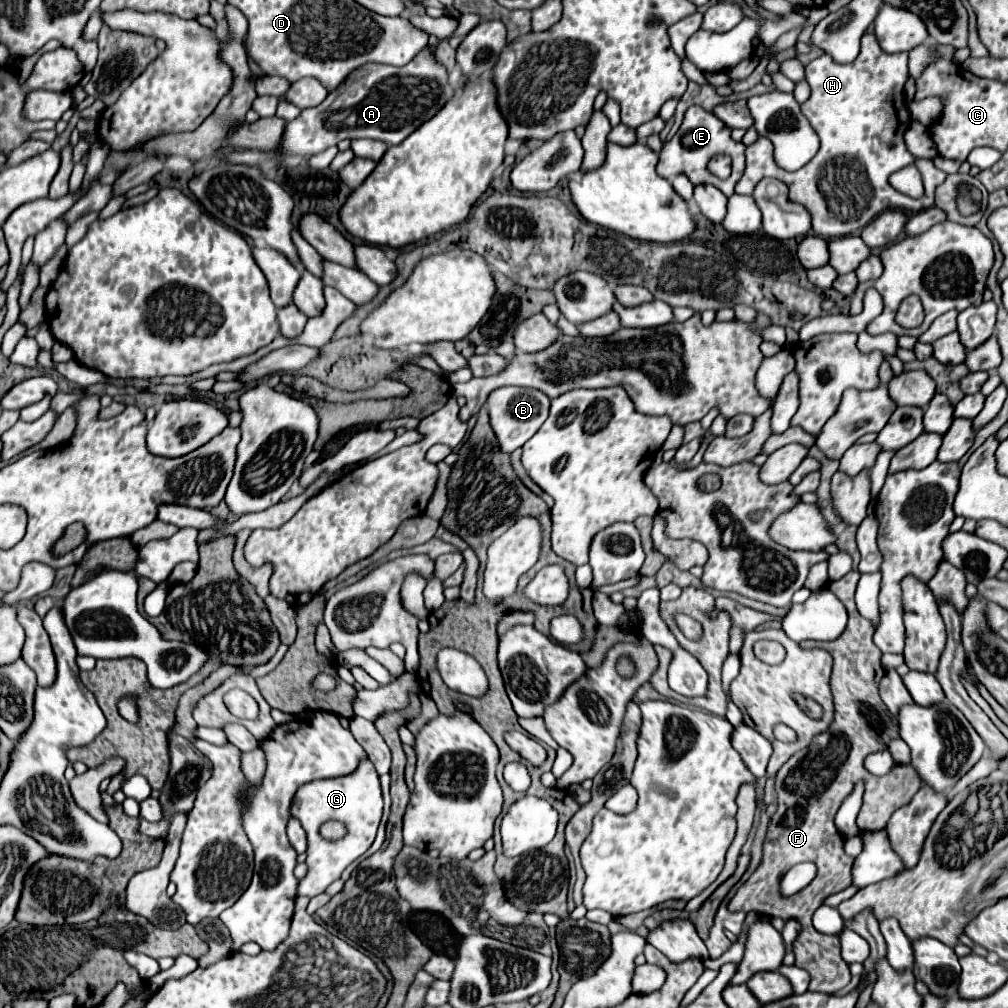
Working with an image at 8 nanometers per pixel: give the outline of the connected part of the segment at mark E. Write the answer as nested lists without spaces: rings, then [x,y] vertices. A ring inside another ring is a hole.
[[[692,106],[684,114],[684,120],[682,120],[682,126],[678,128],[678,132],[664,144],[656,168],[658,168],[658,174],[662,178],[666,178],[666,180],[670,180],[672,176],[684,174],[684,176],[688,176],[688,180],[694,186],[698,186],[698,184],[714,184],[726,196],[732,196],[736,182],[744,174],[744,144],[732,140],[730,128],[722,120],[718,120],[712,112],[708,112],[708,110],[700,108],[700,106]],[[714,154],[732,156],[732,176],[728,180],[720,180],[720,178],[716,178],[714,174],[710,174],[706,170],[706,164]]]

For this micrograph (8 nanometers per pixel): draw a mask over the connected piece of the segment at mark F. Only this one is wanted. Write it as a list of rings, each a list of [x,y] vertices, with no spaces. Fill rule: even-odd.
[[[852,570],[844,578],[826,584],[826,588],[830,592],[834,592],[838,598],[842,598],[842,604],[848,610],[848,626],[846,626],[846,630],[836,640],[818,642],[818,646],[824,648],[824,650],[828,650],[832,654],[832,660],[834,660],[832,680],[830,680],[832,696],[834,696],[834,708],[836,708],[834,722],[832,722],[832,726],[824,734],[818,734],[806,750],[796,752],[778,770],[778,772],[784,772],[786,778],[784,778],[784,782],[776,780],[776,784],[778,784],[778,810],[770,818],[770,824],[768,824],[766,840],[764,840],[764,846],[762,846],[762,862],[758,864],[758,868],[754,870],[754,874],[736,890],[734,898],[728,904],[730,912],[760,912],[760,916],[768,916],[768,918],[780,916],[784,920],[796,918],[802,924],[802,932],[798,934],[798,944],[794,944],[796,966],[804,968],[810,974],[808,990],[810,992],[824,992],[824,994],[834,994],[834,992],[838,992],[840,988],[844,988],[850,982],[848,964],[842,962],[842,958],[840,958],[840,942],[836,938],[832,938],[832,936],[822,936],[818,930],[810,930],[812,914],[822,904],[822,900],[826,896],[830,896],[834,892],[840,892],[840,890],[844,890],[844,888],[848,888],[852,884],[852,878],[850,878],[850,866],[852,866],[852,862],[846,862],[844,852],[836,852],[836,826],[834,826],[836,810],[840,808],[842,800],[852,792],[854,784],[858,780],[866,780],[864,804],[862,804],[862,810],[860,810],[860,828],[862,830],[884,830],[884,826],[890,820],[892,812],[898,810],[900,806],[908,804],[912,800],[912,796],[916,794],[916,790],[920,788],[920,784],[914,784],[914,782],[902,782],[902,780],[900,782],[898,780],[896,782],[888,782],[888,780],[880,780],[880,778],[872,776],[864,768],[864,758],[870,752],[874,752],[874,750],[886,750],[888,742],[892,738],[898,738],[898,726],[896,726],[896,718],[886,710],[886,706],[884,706],[884,702],[880,700],[880,694],[878,694],[878,682],[884,676],[884,668],[882,668],[882,662],[880,662],[882,654],[880,654],[880,650],[872,642],[872,634],[874,634],[872,624],[866,618],[862,618],[860,612],[856,610],[854,592],[856,592],[858,578],[860,578],[860,574],[856,570]],[[800,862],[812,862],[812,864],[816,864],[816,870],[818,870],[816,878],[806,888],[802,888],[798,894],[786,898],[786,896],[780,894],[780,880],[782,880],[782,876],[794,864],[800,864]]]

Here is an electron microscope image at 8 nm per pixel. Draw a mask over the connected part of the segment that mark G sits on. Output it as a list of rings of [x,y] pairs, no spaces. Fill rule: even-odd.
[[[362,760],[362,766],[348,776],[314,780],[298,788],[292,800],[292,816],[300,820],[308,840],[308,848],[306,848],[308,872],[298,884],[298,896],[312,898],[322,894],[334,880],[338,880],[344,868],[356,858],[360,858],[376,838],[376,830],[382,818],[382,792],[372,762]],[[328,820],[344,822],[346,834],[340,840],[326,840],[320,836],[320,826]]]

